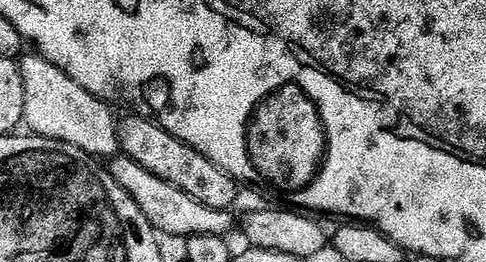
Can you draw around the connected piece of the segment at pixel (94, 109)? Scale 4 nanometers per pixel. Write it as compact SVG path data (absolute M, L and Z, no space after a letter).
M32 52L19 59L24 85L24 121L33 135L53 138L65 146L73 145L97 160L115 159L121 153L117 115L112 115L109 103L95 98L86 88L74 84L66 72L50 64L39 53Z

